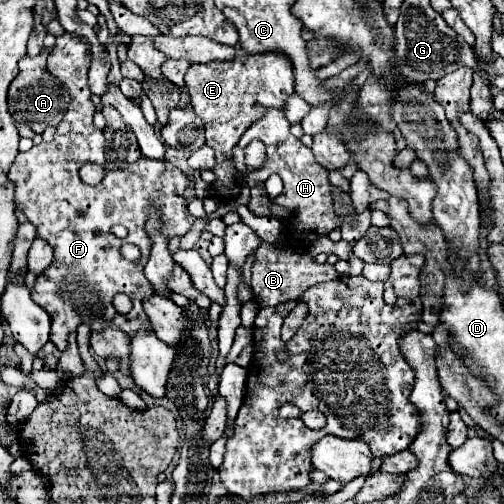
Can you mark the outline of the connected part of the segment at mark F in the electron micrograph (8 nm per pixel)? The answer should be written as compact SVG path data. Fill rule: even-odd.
M71 33L57 37L57 43L47 59L47 69L69 87L71 105L65 119L57 125L55 139L19 153L8 173L15 185L16 207L23 209L27 219L37 227L37 235L55 249L57 279L55 283L47 283L47 295L43 295L43 303L39 303L39 307L43 307L51 317L49 339L59 351L65 351L69 333L75 333L81 323L97 323L97 329L91 329L91 333L99 331L101 321L109 321L129 337L137 335L139 329L153 331L149 317L143 311L143 301L153 295L153 287L143 275L143 267L151 251L151 239L145 231L145 223L149 219L147 215L155 203L167 241L183 237L195 223L195 217L187 211L183 195L189 187L189 177L169 161L155 161L141 155L125 169L107 169L105 177L95 187L79 179L83 163L97 163L105 167L103 131L93 125L95 105L87 83L89 65L89 43L73 37ZM107 205L113 207L113 213L105 213ZM113 225L125 225L129 231L127 237L117 239L111 235L109 229ZM123 243L139 247L141 257L137 263L127 261L119 253ZM117 293L125 293L133 303L133 309L127 315L117 313L113 307L113 297Z

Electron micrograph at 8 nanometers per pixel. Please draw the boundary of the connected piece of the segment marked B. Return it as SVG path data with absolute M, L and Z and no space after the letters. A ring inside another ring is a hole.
M263 241L255 251L255 263L253 263L253 277L251 277L251 289L253 299L259 307L275 307L287 301L297 301L309 287L339 279L339 273L329 263L315 263L315 259L307 251L295 251L295 249L279 249L273 243Z

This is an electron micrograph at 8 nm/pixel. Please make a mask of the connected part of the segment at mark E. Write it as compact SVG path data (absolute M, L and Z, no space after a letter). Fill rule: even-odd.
M265 53L265 55L237 55L231 63L192 64L185 73L185 85L191 95L191 103L195 113L205 121L205 139L207 145L215 149L217 163L231 157L231 149L237 145L241 135L263 117L267 109L285 109L287 97L295 93L293 89L293 67L285 55L279 53Z

